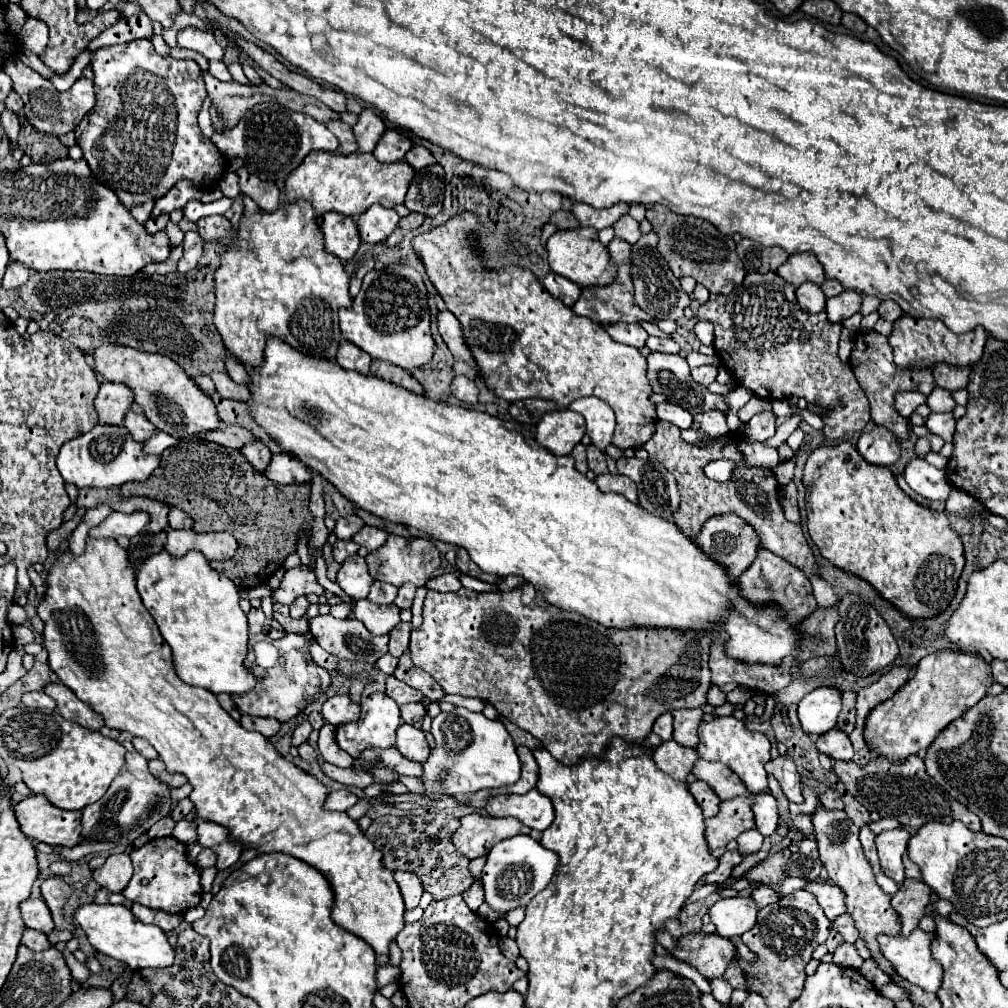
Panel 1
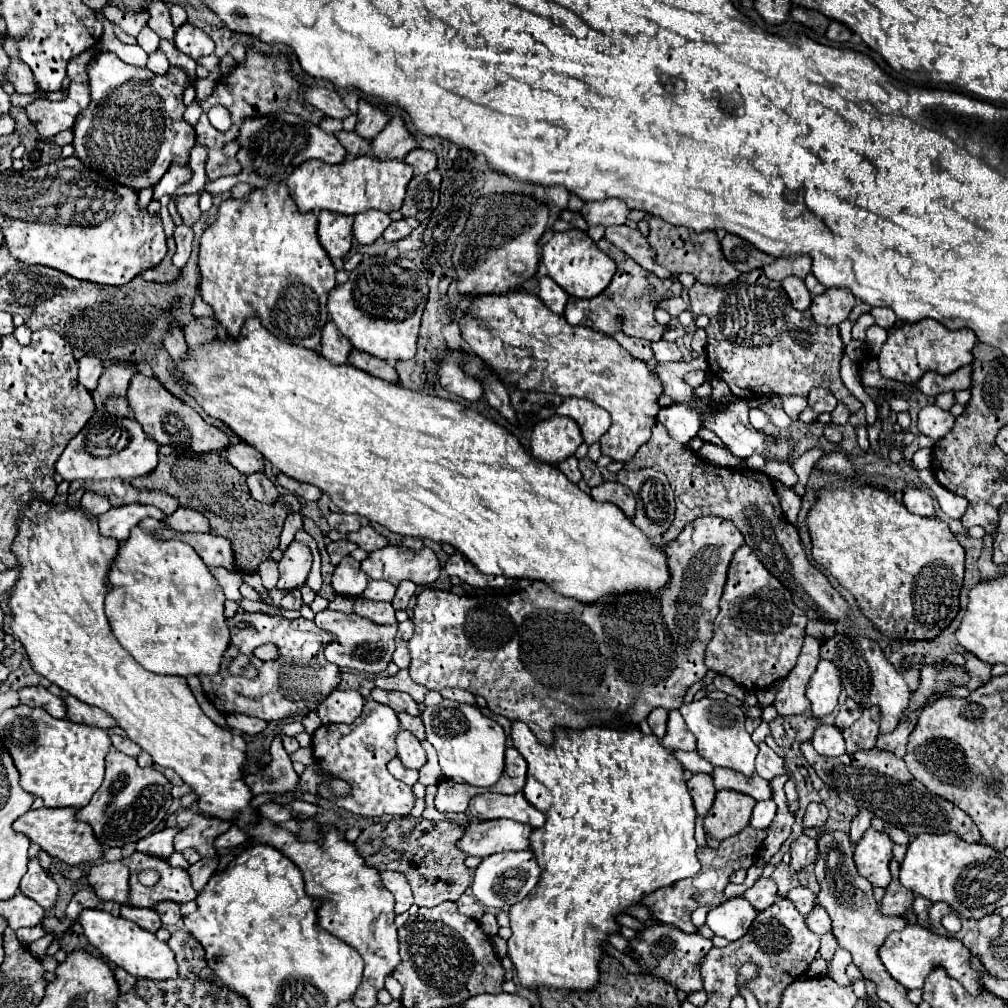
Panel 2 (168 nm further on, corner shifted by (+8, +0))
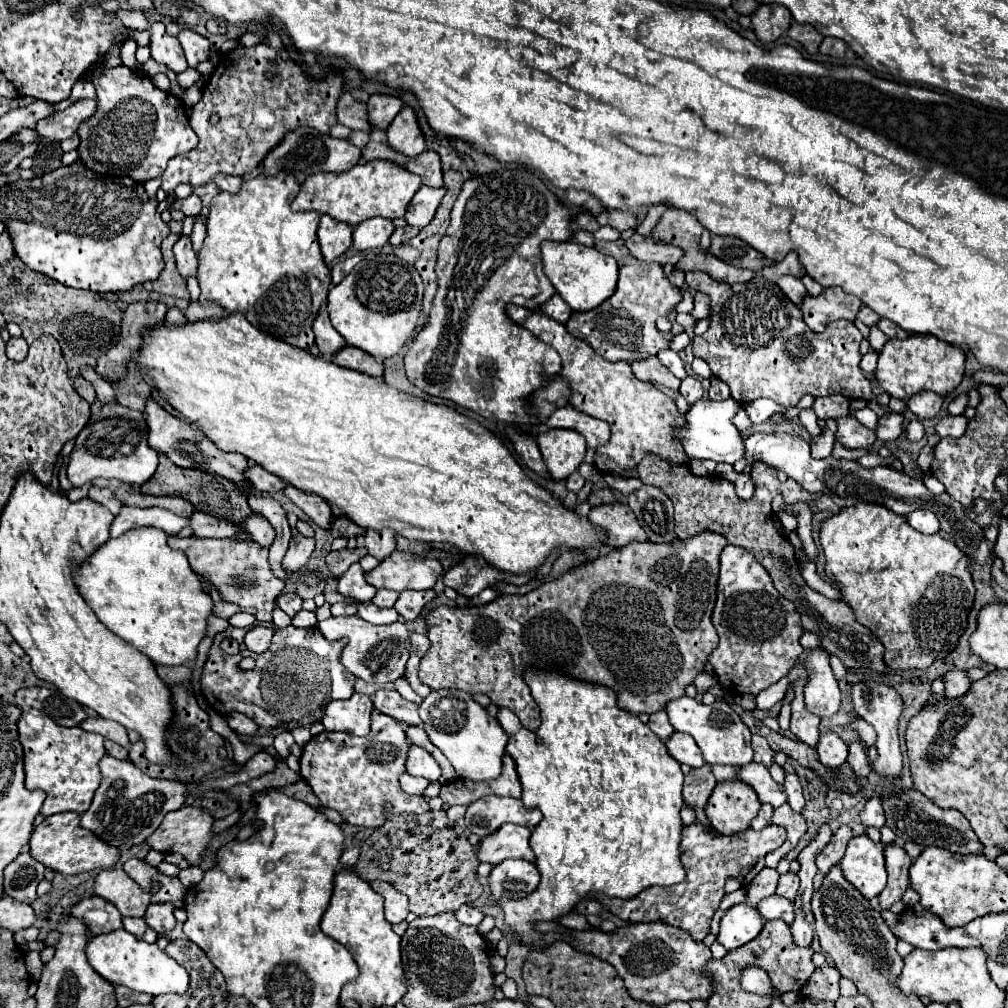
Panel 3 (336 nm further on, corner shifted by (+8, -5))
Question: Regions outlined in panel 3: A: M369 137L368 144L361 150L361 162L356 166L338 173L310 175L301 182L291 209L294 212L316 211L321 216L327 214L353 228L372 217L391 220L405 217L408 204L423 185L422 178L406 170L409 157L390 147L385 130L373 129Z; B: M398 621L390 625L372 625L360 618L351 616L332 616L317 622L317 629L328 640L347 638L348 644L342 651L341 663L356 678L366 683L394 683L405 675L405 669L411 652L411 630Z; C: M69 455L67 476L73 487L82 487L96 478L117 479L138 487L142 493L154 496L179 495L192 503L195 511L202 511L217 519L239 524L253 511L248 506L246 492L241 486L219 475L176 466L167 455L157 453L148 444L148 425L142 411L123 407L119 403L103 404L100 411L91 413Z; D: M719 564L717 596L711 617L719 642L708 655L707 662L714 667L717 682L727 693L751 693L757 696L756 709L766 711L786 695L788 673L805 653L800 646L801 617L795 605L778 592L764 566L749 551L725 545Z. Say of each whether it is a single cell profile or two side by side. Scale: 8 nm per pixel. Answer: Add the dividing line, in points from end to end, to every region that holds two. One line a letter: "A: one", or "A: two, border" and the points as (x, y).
A: two, border (361, 162), (372, 159), (386, 159), (404, 166)
B: one
C: two, border (159, 454), (158, 464), (151, 477), (138, 487)
D: two, border (786, 676), (782, 676), (776, 682), (770, 684), (757, 696)

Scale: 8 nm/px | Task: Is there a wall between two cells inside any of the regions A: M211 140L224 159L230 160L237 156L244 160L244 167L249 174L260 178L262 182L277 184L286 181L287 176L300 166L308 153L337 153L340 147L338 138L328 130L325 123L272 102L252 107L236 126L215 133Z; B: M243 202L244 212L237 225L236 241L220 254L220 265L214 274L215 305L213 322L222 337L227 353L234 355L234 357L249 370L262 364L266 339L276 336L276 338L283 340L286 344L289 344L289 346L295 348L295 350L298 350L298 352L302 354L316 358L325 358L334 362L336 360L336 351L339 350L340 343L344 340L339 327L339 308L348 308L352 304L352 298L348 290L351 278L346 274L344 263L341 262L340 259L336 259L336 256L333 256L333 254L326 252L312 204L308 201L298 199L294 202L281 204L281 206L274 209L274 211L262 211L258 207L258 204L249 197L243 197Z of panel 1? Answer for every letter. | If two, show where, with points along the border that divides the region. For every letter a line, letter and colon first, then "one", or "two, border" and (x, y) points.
A: one
B: one

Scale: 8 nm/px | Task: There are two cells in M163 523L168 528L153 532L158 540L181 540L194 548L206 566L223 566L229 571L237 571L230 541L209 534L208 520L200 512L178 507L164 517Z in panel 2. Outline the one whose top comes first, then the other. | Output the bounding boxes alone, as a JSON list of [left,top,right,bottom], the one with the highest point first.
[[163,507,209,533],[153,528,237,571]]

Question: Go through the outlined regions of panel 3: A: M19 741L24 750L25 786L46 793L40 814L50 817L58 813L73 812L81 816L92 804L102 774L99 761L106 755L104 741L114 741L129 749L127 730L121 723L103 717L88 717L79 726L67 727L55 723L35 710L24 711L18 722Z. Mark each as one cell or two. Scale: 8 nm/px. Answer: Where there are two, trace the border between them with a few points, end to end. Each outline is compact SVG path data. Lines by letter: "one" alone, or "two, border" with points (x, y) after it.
A: two, border (79, 726), (85, 730), (96, 732), (105, 738)

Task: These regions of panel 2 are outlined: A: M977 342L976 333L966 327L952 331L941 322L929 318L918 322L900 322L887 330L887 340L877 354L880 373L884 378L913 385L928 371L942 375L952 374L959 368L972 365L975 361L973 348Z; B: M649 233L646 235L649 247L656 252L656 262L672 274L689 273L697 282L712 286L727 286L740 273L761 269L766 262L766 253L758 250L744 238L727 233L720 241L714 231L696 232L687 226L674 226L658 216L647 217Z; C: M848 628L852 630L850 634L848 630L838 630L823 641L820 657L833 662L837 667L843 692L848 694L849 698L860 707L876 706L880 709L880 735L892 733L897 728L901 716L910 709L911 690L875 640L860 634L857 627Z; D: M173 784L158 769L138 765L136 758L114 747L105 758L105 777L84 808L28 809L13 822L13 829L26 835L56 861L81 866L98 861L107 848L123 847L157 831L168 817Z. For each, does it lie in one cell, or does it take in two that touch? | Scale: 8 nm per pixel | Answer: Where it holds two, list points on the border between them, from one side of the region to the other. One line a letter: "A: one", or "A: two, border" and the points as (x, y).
A: one
B: two, border (721, 241), (719, 244), (723, 256), (741, 272)
C: one
D: two, border (77, 809), (75, 811), (75, 818), (83, 821), (91, 828), (93, 835), (103, 850)

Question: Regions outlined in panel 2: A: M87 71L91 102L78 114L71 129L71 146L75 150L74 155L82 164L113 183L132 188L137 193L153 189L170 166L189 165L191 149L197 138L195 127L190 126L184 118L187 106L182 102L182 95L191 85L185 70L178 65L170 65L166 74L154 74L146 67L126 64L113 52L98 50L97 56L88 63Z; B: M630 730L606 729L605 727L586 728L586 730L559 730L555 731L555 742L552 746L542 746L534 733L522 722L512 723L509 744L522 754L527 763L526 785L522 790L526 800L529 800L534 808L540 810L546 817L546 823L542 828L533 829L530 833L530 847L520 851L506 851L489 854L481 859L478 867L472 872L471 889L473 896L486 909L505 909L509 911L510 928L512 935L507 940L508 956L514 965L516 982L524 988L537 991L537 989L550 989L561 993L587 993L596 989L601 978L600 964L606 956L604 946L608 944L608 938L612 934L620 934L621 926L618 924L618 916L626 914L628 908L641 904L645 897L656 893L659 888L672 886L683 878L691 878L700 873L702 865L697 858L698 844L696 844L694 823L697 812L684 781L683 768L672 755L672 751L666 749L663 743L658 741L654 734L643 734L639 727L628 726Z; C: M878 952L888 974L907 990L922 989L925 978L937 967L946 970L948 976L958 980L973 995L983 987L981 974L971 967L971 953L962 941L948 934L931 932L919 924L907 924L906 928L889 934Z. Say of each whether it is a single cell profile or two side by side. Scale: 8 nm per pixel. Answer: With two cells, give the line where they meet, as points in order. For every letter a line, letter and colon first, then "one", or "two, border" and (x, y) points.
A: one
B: two, border (529, 848), (541, 870), (537, 884), (520, 901), (507, 909)
C: one

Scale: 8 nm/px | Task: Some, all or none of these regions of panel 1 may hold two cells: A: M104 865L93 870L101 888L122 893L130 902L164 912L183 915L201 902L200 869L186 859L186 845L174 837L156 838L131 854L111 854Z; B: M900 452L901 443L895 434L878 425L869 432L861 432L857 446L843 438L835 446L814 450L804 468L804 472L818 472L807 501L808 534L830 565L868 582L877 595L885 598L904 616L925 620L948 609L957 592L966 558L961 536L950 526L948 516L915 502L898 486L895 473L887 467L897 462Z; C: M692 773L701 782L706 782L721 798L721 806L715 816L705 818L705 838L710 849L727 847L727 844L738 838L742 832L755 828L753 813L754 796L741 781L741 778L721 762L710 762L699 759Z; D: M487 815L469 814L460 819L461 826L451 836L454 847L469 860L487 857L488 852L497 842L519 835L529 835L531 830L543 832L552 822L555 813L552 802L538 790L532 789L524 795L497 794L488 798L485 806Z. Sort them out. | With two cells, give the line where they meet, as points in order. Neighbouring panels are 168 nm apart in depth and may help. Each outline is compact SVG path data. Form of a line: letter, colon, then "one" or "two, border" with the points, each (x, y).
A: two, border (130, 855), (133, 873), (122, 892)
B: two, border (856, 446), (857, 451), (867, 461), (886, 467)
C: two, border (752, 796), (746, 794), (736, 795), (731, 799), (721, 801)
D: two, border (486, 815), (515, 817), (531, 829)

